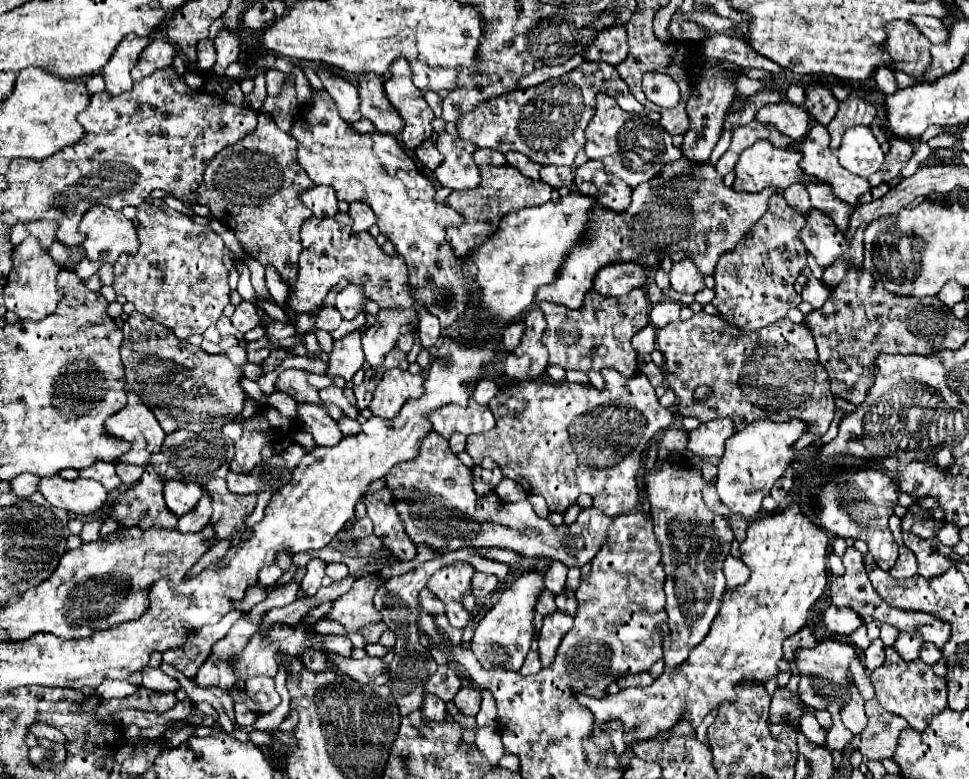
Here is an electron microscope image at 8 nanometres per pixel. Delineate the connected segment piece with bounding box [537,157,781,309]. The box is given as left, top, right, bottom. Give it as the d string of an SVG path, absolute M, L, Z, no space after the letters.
M681 157L679 161L673 161L673 165L665 165L665 171L661 171L661 177L655 177L649 183L639 183L633 189L631 195L631 205L621 211L609 211L607 207L595 207L591 211L591 223L585 233L585 239L573 249L573 253L567 255L565 267L561 277L553 285L545 285L537 293L537 301L551 301L557 305L563 305L567 309L579 309L583 305L585 293L593 287L593 277L597 271L609 263L623 263L623 261L635 261L639 265L659 265L663 257L677 253L677 251L687 251L697 265L697 269L703 275L713 275L713 269L723 253L729 253L741 237L757 223L757 219L763 217L771 195L781 193L779 189L765 189L763 193L739 193L731 187L723 185L723 177L715 171L715 165L705 161L705 165L693 165L693 161L685 161Z

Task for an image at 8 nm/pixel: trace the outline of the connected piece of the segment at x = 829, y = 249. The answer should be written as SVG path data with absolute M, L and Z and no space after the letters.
M813 209L807 217L805 227L801 229L801 241L815 257L819 267L829 267L841 255L845 235L833 225L833 221L829 221L825 213Z

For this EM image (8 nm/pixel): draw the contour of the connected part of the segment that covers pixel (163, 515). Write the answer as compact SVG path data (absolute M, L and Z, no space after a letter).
M147 467L141 481L127 489L121 497L123 505L123 525L129 527L129 523L139 525L141 529L161 525L173 529L177 525L177 517L169 513L165 501L163 501L163 479Z

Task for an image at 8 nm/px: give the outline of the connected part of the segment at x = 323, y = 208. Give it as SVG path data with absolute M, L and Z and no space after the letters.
M315 185L315 189L307 189L301 193L301 203L311 207L313 215L317 217L333 217L337 213L337 197L333 187Z

